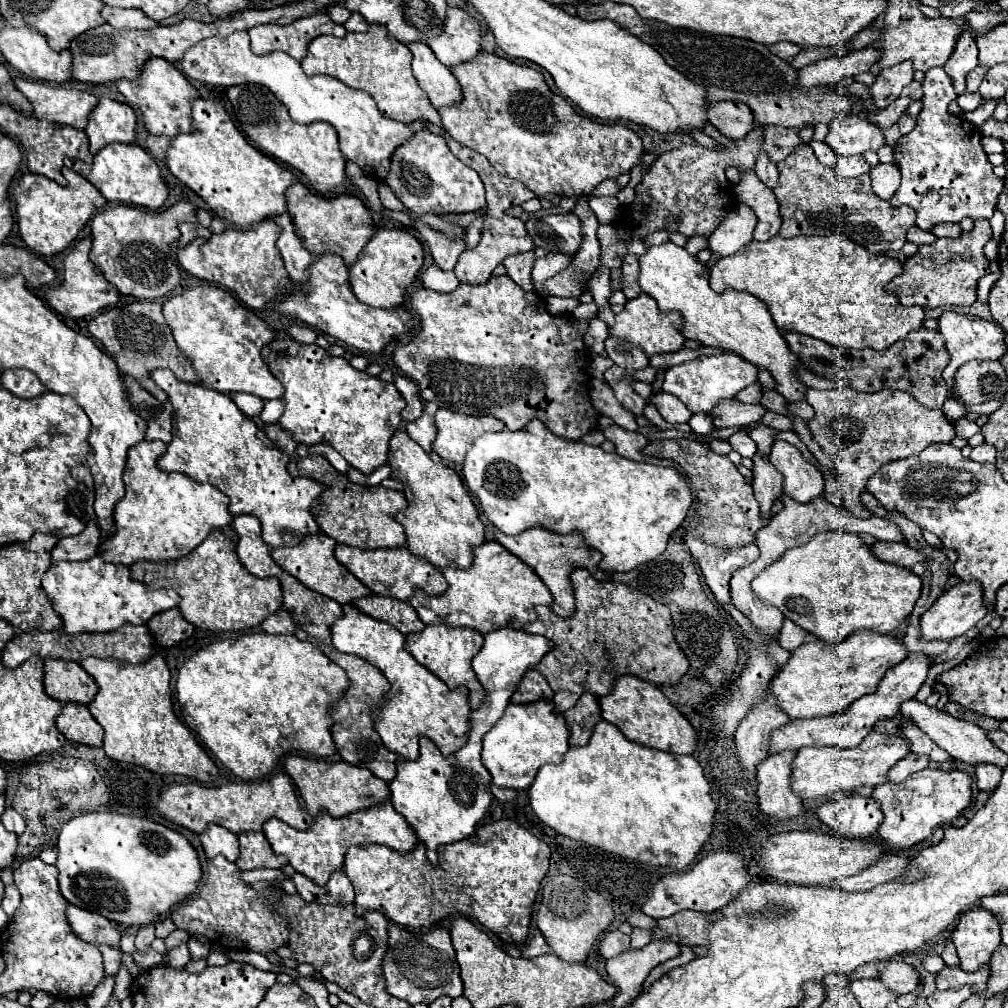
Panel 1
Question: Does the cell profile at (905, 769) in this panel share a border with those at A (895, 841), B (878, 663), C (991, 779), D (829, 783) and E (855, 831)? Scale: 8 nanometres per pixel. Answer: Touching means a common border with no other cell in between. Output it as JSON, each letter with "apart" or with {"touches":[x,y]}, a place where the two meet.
{"A":{"touches":[907,777]},"B":"apart","C":"apart","D":{"touches":[895,764]},"E":"apart"}

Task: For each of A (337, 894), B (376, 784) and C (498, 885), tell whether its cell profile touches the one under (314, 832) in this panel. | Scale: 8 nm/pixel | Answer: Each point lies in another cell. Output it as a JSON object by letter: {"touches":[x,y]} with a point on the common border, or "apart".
{"A":{"touches":[315,882]},"B":{"touches":[349,813]},"C":{"touches":[376,843]}}

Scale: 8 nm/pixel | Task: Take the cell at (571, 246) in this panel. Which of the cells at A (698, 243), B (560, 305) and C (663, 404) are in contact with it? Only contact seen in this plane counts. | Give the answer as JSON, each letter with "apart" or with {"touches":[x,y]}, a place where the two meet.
{"A":"apart","B":"apart","C":"apart"}

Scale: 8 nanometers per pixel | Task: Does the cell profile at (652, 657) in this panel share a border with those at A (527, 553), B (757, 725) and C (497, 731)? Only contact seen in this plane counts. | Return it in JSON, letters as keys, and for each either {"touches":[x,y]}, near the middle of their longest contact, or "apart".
{"A":{"touches":[573,594]},"B":"apart","C":{"touches":[551,690]}}

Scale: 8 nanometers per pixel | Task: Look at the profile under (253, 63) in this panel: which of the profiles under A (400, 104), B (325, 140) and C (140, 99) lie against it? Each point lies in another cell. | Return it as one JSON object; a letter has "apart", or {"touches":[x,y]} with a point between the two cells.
{"A":{"touches":[354,89]},"B":{"touches":[300,122]},"C":{"touches":[183,73]}}

